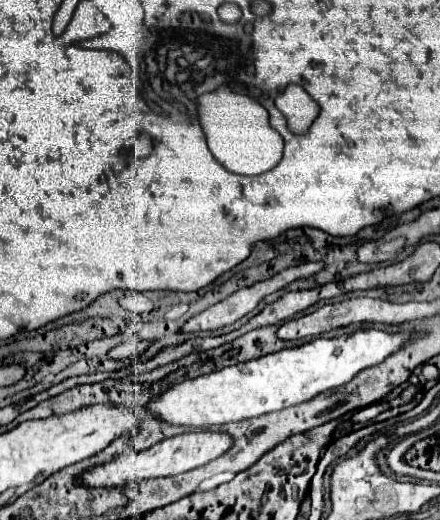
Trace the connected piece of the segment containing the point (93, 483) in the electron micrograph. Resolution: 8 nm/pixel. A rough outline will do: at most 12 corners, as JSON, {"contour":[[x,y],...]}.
{"contour":[[190,431],[122,453],[84,473],[84,485],[180,475],[224,455],[224,431]]}

